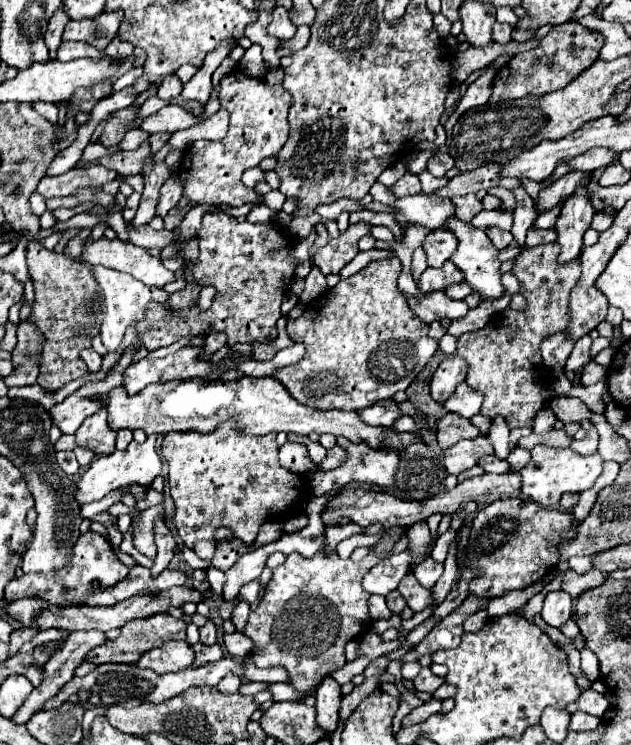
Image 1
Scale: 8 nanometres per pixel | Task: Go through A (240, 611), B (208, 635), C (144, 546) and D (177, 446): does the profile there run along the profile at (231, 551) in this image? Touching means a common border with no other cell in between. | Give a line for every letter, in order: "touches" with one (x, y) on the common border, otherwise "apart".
A: apart
B: apart
C: apart
D: touches (243, 542)

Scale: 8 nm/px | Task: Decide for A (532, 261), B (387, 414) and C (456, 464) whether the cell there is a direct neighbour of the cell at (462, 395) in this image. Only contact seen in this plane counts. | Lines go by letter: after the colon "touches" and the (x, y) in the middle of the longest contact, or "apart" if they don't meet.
A: touches (476, 390)
B: apart
C: apart

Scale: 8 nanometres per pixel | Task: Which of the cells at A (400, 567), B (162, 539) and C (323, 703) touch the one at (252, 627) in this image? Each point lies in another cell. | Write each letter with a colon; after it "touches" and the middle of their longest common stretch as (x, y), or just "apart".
A: touches (366, 573)
B: apart
C: touches (320, 682)

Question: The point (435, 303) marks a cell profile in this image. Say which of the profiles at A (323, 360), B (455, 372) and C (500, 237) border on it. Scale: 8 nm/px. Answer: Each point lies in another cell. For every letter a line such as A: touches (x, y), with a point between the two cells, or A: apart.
A: touches (412, 309)
B: apart
C: apart

